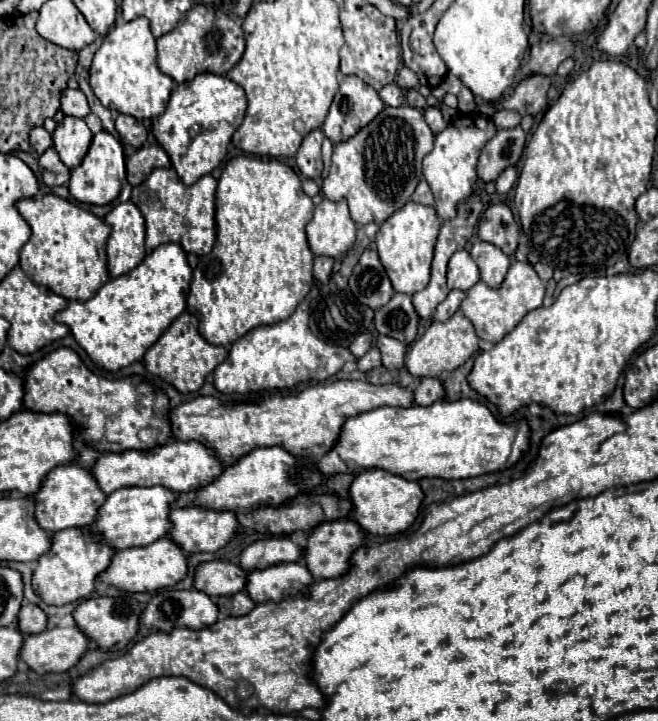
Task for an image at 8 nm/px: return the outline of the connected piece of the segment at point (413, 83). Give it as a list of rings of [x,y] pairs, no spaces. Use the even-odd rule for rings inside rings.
[[[402,66],[400,72],[398,72],[398,78],[396,78],[396,84],[400,88],[404,88],[404,90],[410,90],[410,88],[416,88],[418,86],[418,78],[416,78],[416,74],[410,68]]]

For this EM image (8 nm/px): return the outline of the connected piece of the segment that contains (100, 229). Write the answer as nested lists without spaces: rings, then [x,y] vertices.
[[[46,194],[40,200],[22,198],[16,202],[16,208],[32,228],[30,240],[20,250],[20,268],[34,284],[42,284],[66,300],[88,300],[108,282],[108,224],[56,194]]]

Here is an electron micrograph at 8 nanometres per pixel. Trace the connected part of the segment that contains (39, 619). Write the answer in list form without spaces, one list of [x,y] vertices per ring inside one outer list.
[[[22,604],[18,614],[18,628],[24,632],[24,636],[38,634],[46,630],[46,614],[36,604]]]

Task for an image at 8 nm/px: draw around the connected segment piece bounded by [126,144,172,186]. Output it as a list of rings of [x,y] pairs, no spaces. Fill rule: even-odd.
[[[158,144],[148,146],[148,148],[140,148],[126,160],[128,182],[132,186],[138,186],[142,180],[146,180],[152,174],[152,170],[170,168],[170,166],[172,164],[170,164],[168,154]]]

